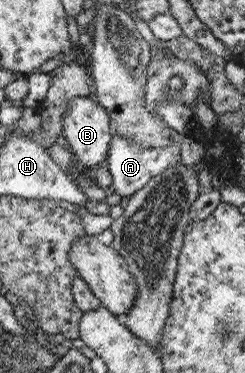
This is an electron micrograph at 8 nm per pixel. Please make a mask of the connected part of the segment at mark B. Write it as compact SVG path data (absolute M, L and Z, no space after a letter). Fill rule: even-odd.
M92 95L73 97L67 104L61 118L61 134L65 138L66 147L74 160L85 167L96 167L98 162L105 160L111 139L109 116L102 110Z

